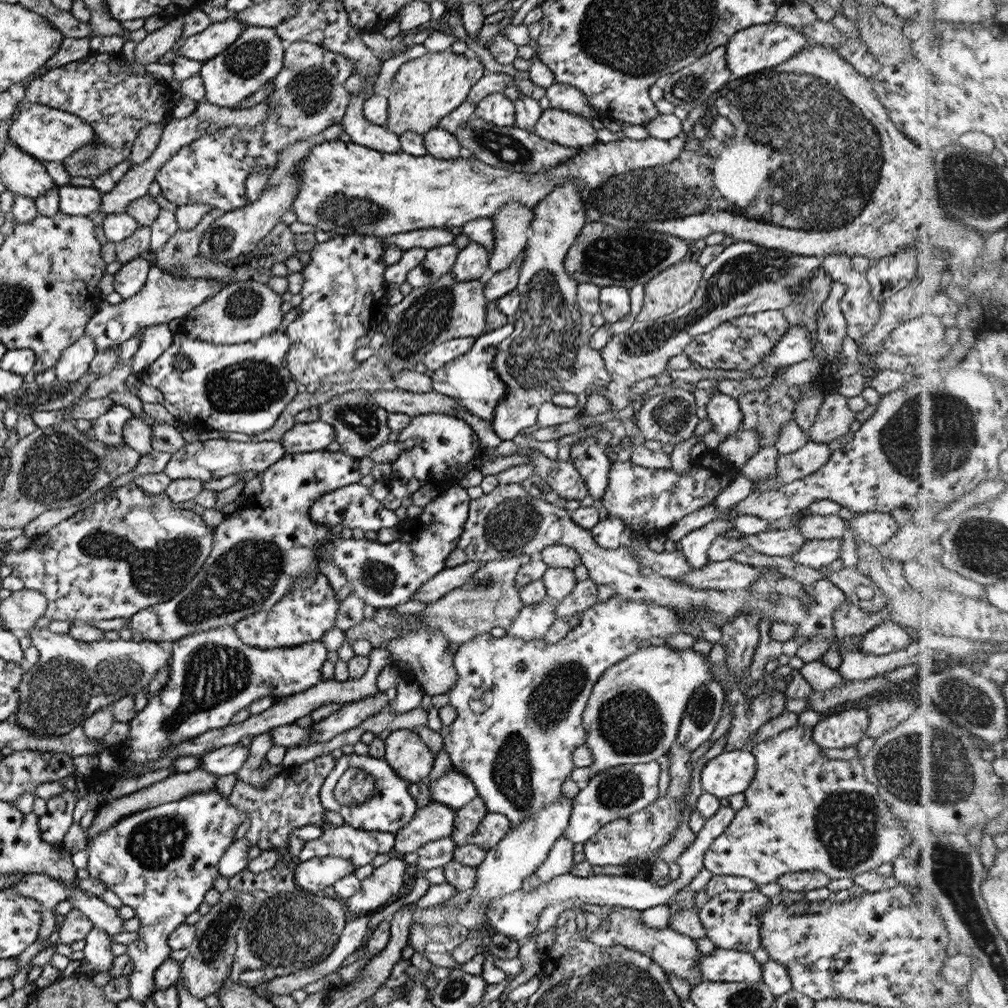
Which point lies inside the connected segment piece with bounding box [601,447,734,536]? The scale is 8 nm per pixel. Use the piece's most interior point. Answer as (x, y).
(647, 501)

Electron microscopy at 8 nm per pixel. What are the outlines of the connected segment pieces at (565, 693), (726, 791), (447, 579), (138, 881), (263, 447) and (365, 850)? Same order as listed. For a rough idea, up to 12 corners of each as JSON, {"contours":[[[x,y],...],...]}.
{"contours":[[[611,595],[555,644],[453,651],[451,768],[510,826],[562,796],[582,712],[639,640],[705,607]],[[749,750],[707,760],[701,790],[719,798],[743,792],[755,776]],[[467,561],[444,568],[424,582],[411,600],[429,604],[459,588],[481,567]],[[215,789],[123,816],[88,876],[139,919],[144,1006],[244,816]],[[196,440],[162,468],[170,480],[263,473],[280,442]],[[321,823],[298,862],[336,856],[358,867],[394,843],[391,833]]]}

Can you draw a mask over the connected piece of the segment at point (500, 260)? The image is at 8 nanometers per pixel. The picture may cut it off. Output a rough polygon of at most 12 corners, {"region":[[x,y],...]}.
{"region":[[511,201],[487,219],[493,223],[494,273],[524,250],[532,210]]}

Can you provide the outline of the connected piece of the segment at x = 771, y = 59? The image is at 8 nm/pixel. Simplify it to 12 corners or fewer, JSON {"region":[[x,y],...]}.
{"region":[[757,24],[729,36],[734,79],[753,76],[811,46],[798,28]]}

